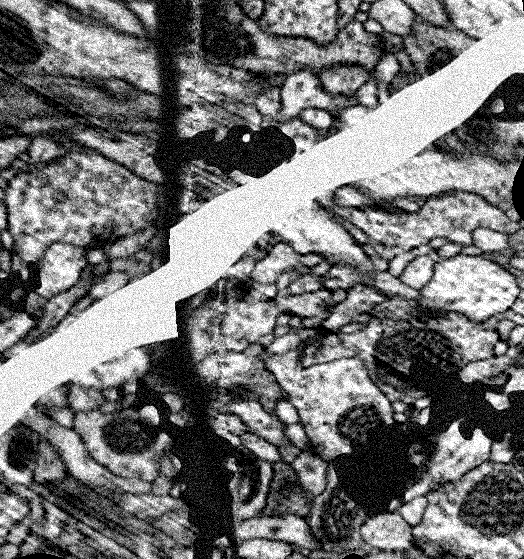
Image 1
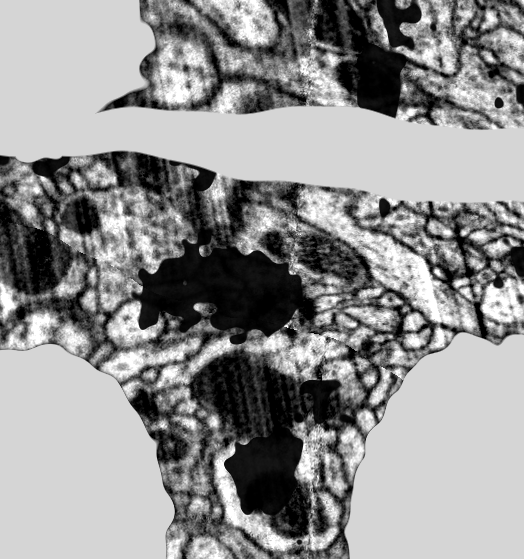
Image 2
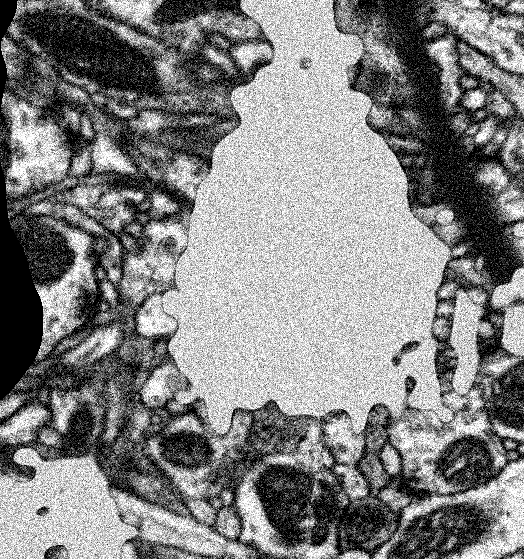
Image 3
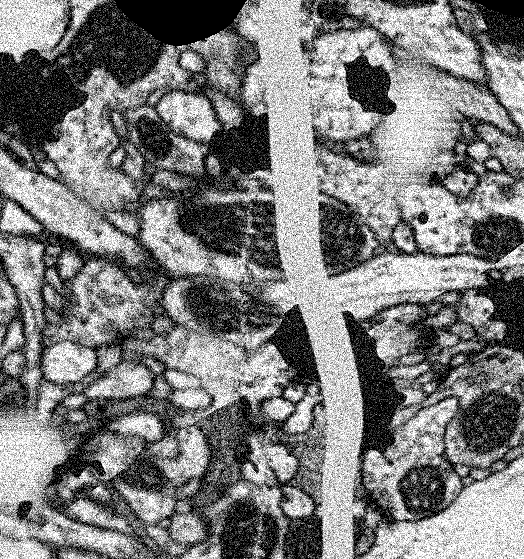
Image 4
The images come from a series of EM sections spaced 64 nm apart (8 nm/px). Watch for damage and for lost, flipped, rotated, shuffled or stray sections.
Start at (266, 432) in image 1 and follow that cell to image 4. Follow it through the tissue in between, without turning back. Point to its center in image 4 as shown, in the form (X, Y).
(280, 459)

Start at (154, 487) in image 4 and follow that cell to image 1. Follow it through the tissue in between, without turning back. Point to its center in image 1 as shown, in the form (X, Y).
(132, 444)

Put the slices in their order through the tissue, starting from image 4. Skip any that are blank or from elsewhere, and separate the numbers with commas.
4, 3, 1, 2

